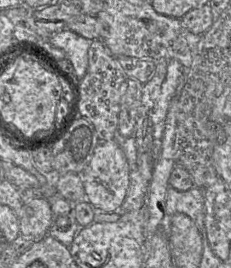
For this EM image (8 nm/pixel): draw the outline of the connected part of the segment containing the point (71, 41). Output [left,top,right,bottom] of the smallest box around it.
[49,29,93,84]

